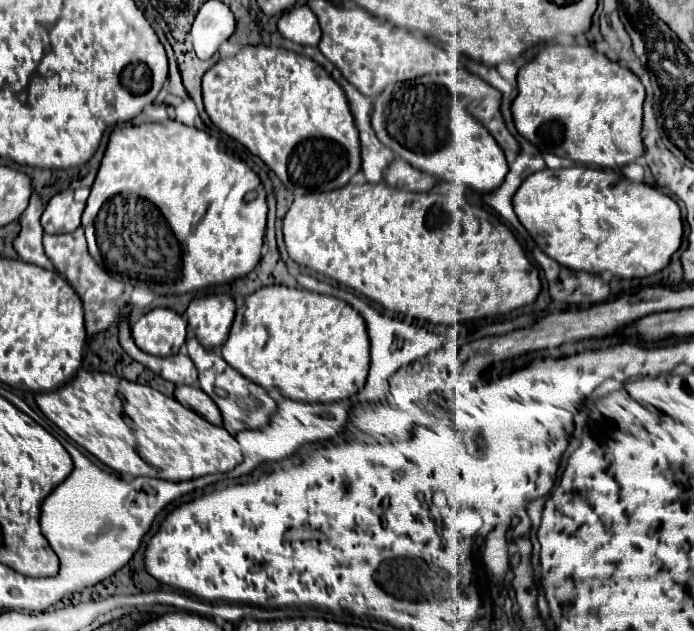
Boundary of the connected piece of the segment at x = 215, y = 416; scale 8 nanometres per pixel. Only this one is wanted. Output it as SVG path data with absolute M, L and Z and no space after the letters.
M176 387L174 397L184 405L190 407L192 411L196 411L198 415L202 415L206 421L210 421L212 425L222 425L222 417L220 411L216 407L216 403L200 389L200 387Z

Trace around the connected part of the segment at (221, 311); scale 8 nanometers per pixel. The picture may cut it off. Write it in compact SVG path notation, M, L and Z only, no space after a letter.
M230 295L196 297L186 309L188 327L194 331L200 345L204 345L208 351L220 347L226 341L234 315L236 303Z

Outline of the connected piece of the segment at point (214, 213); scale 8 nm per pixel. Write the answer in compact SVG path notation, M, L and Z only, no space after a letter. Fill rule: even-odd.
M162 121L162 123L146 123L146 125L128 125L128 127L116 127L110 133L110 141L102 159L102 165L98 169L96 181L92 185L92 193L88 197L84 215L82 215L82 227L86 231L88 239L88 249L94 261L110 273L114 279L120 279L124 283L144 283L148 289L152 289L156 295L182 295L182 293L196 293L204 291L214 285L224 285L232 283L234 279L240 279L248 275L260 261L260 251L264 245L264 229L266 229L266 191L258 179L258 175L244 163L240 158L223 147L218 139L208 135L206 131L200 131L196 127L182 125L178 121ZM154 255L182 255L180 261L184 265L168 265L162 263L160 257Z

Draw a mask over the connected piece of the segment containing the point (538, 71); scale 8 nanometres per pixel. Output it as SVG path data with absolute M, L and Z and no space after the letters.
M546 45L536 59L518 71L518 95L512 101L512 117L518 133L544 153L568 157L586 165L594 163L600 167L624 167L644 155L642 103L644 85L630 69L610 61L592 47Z

